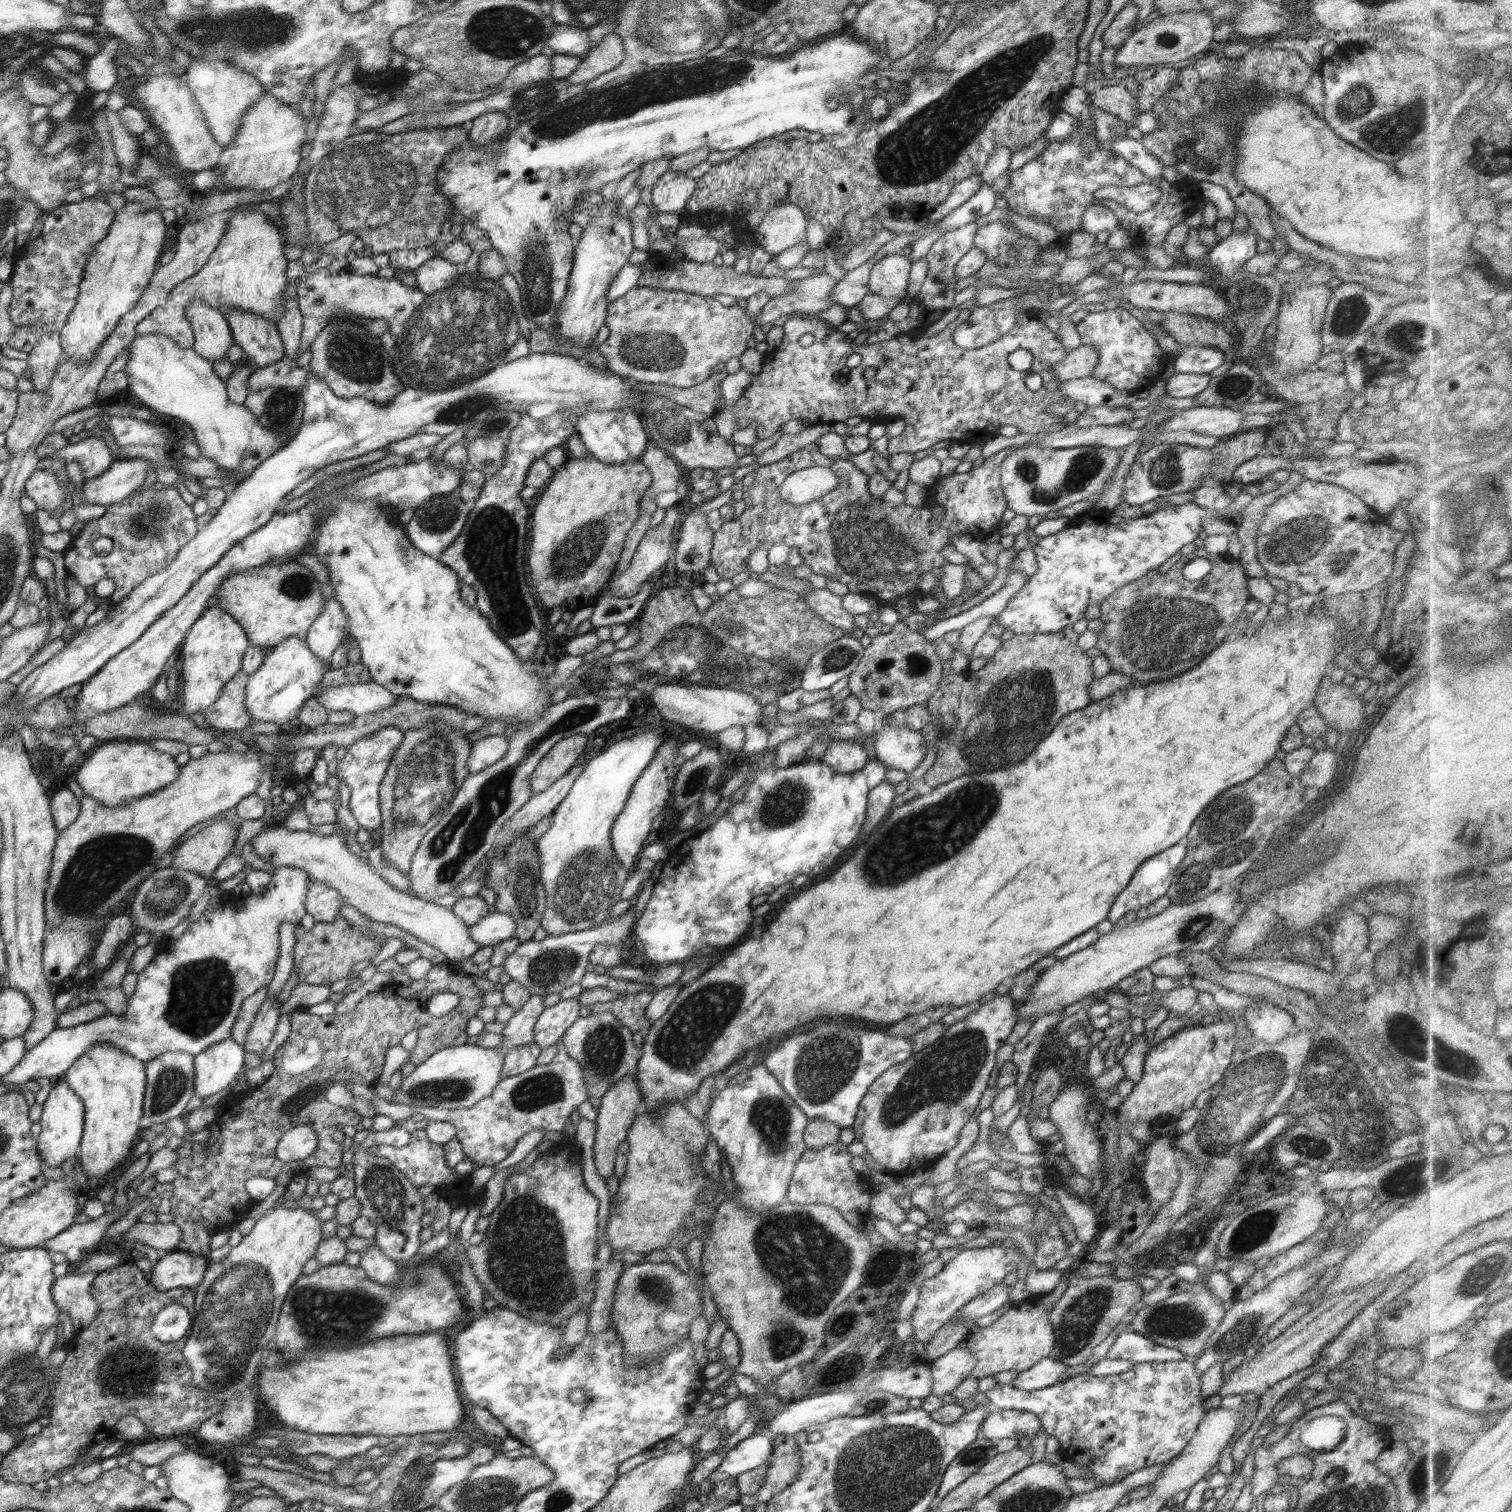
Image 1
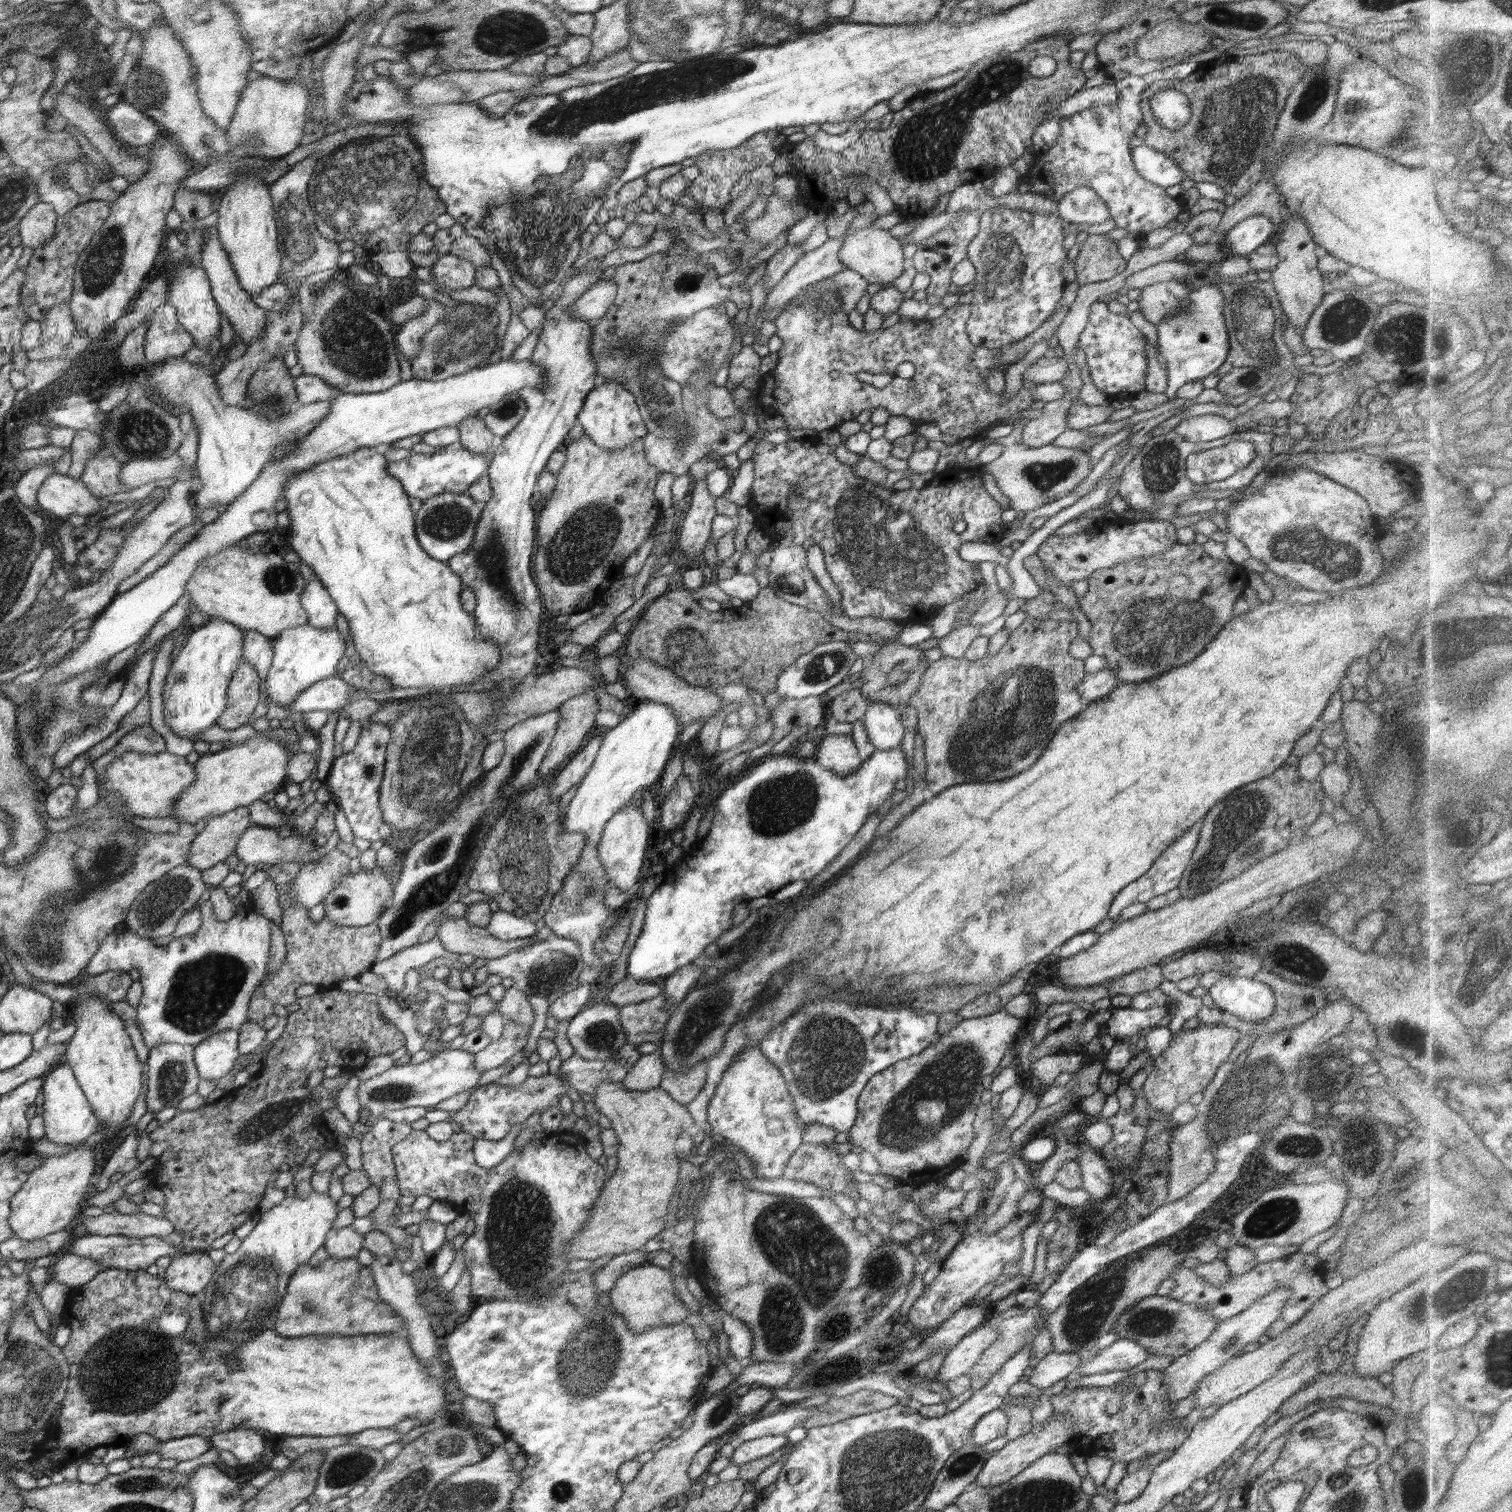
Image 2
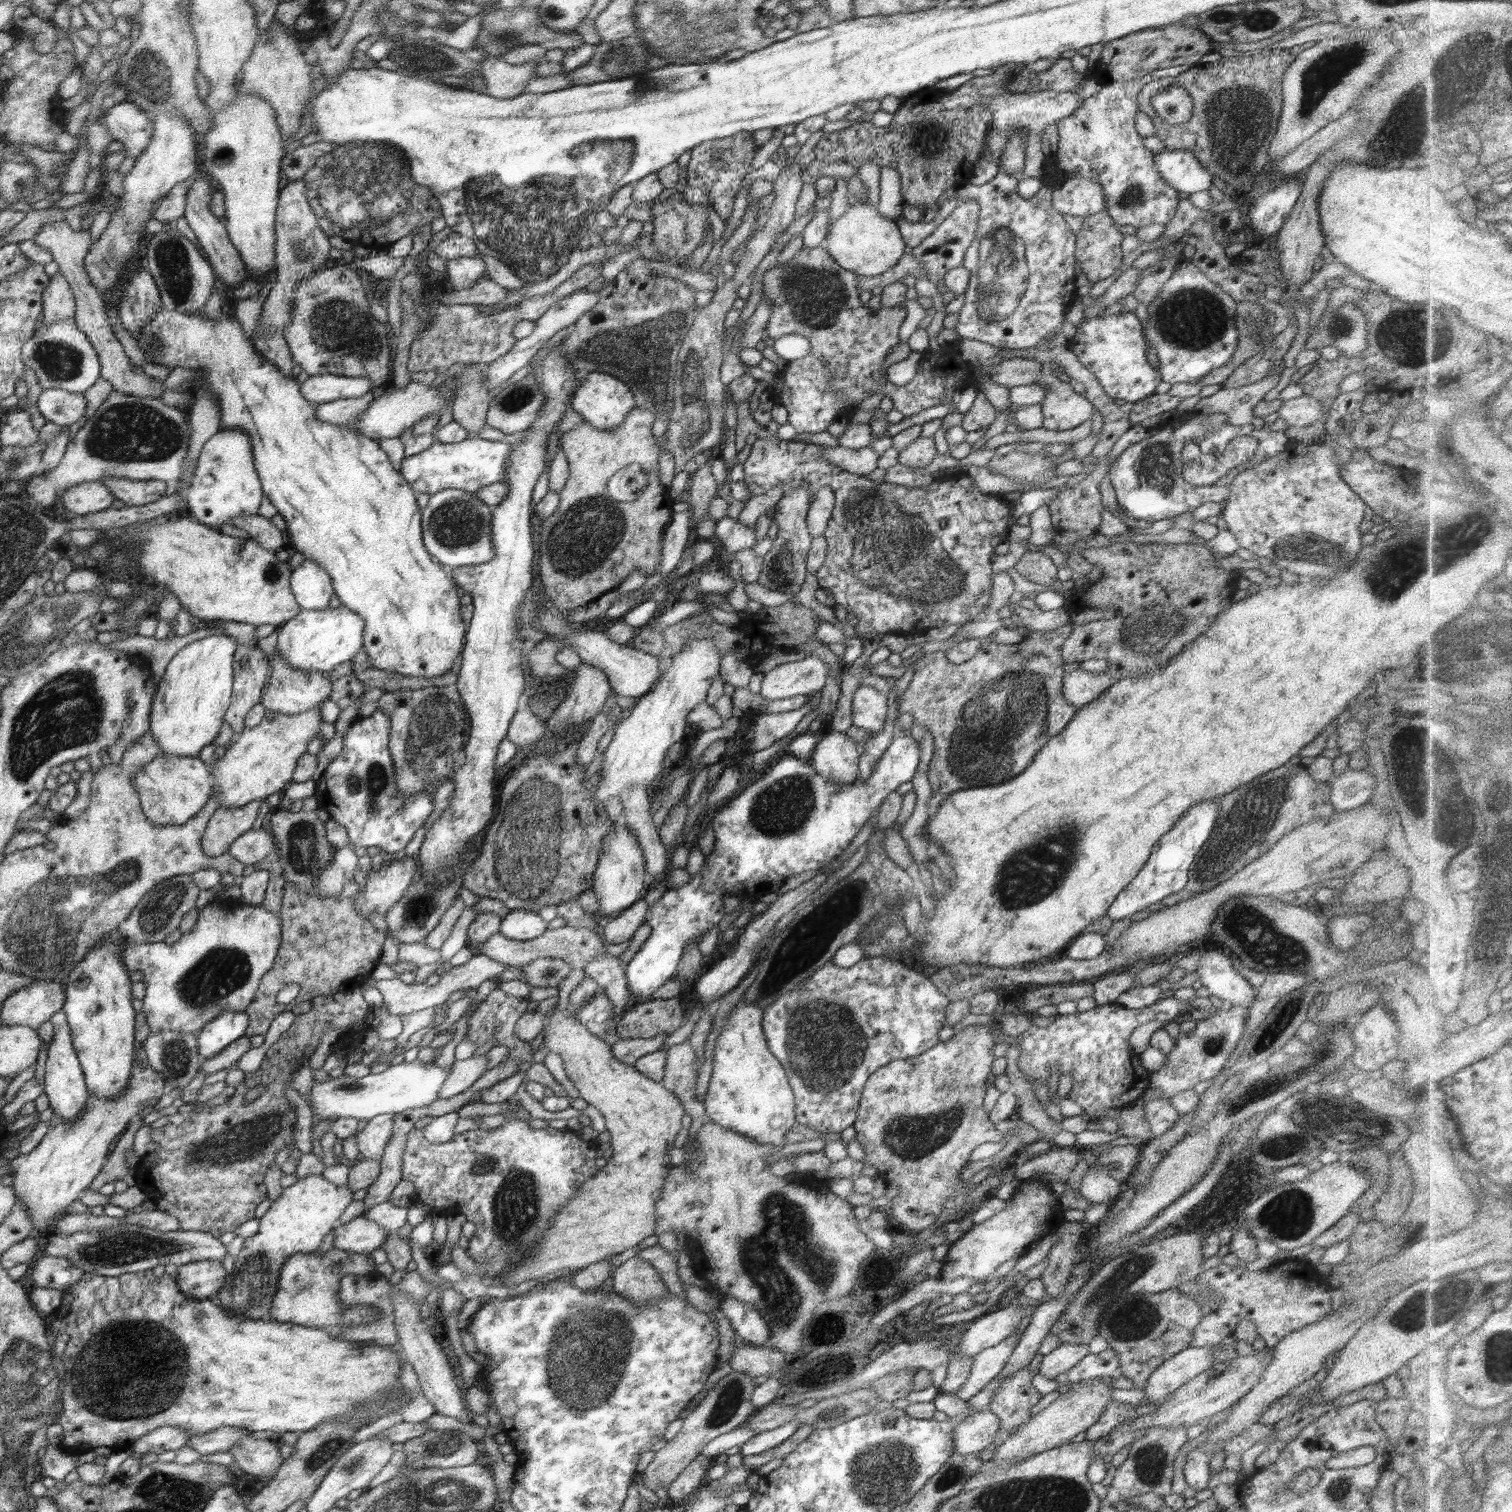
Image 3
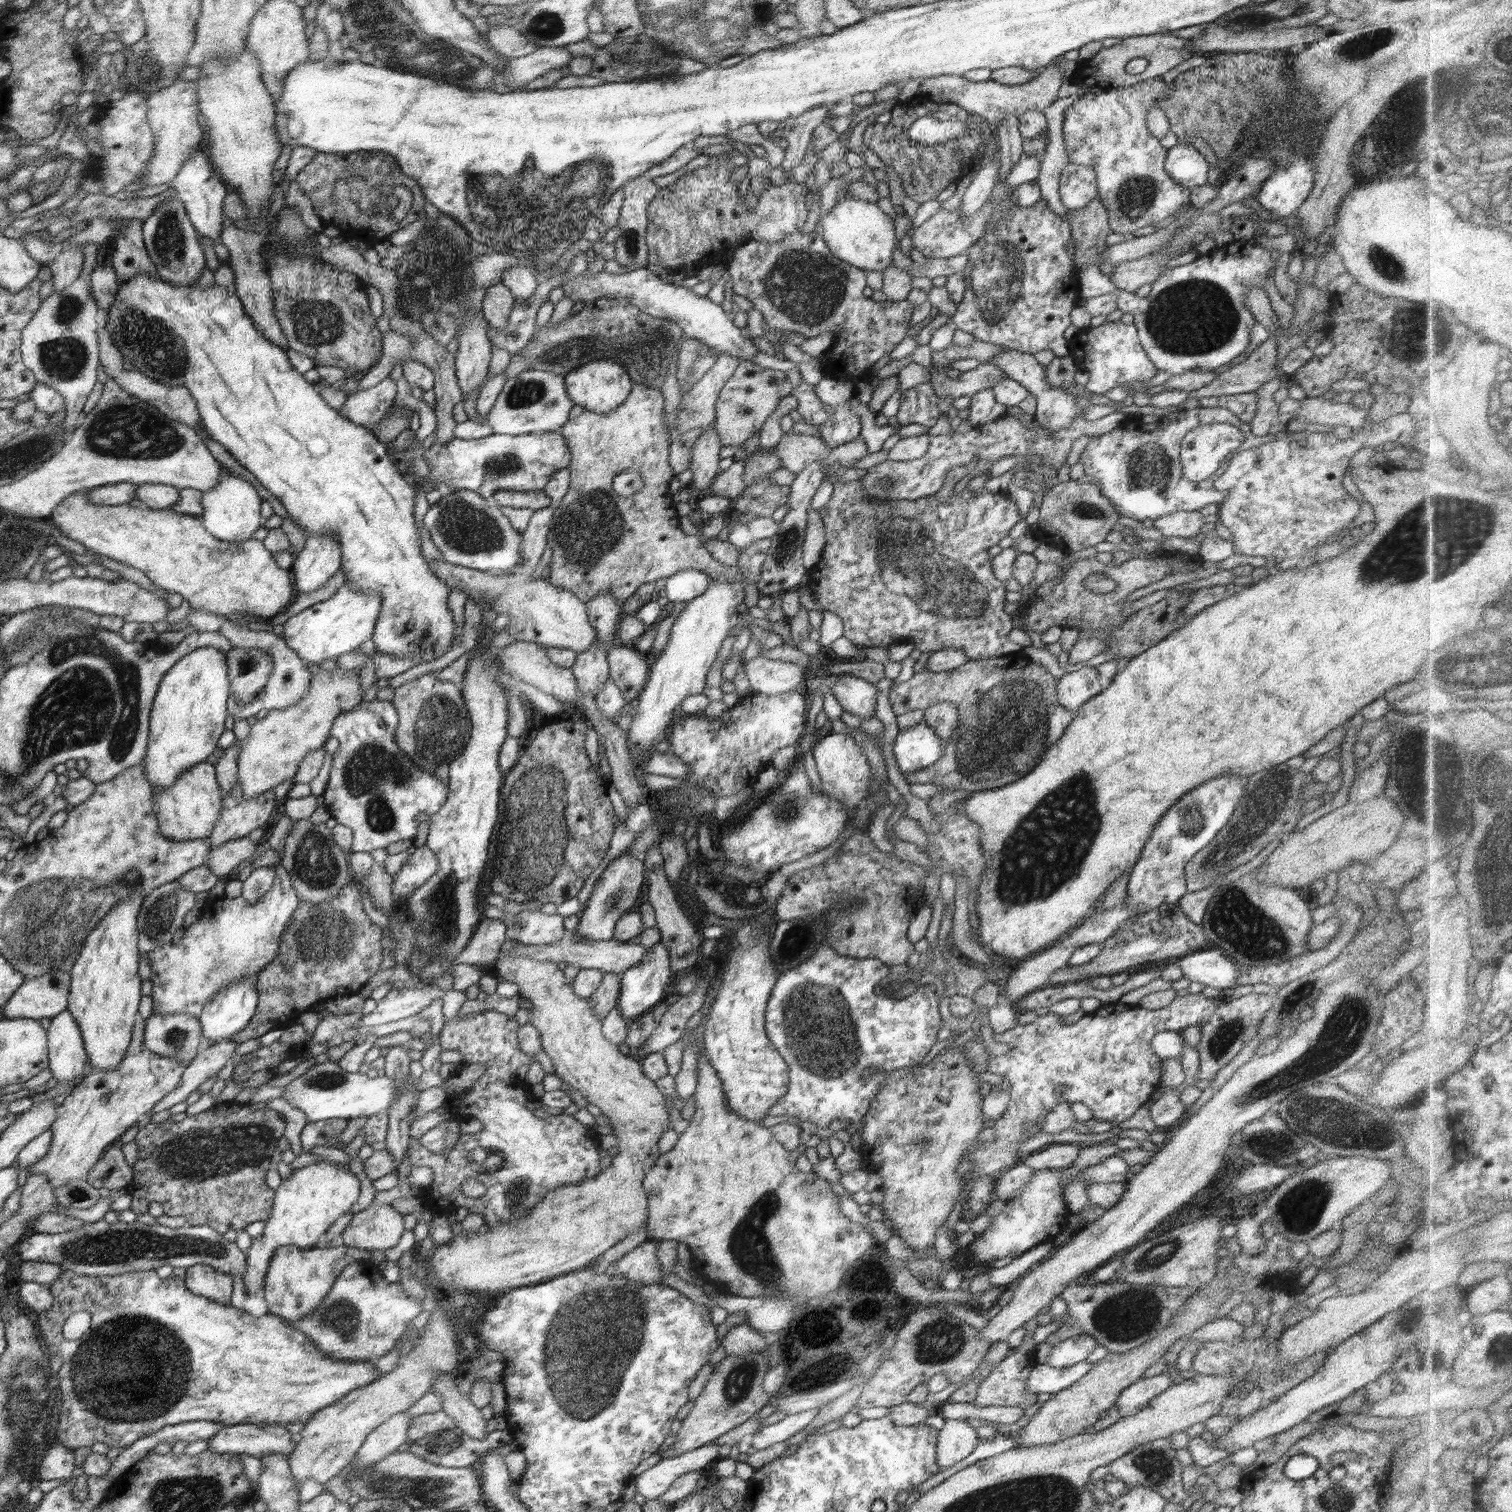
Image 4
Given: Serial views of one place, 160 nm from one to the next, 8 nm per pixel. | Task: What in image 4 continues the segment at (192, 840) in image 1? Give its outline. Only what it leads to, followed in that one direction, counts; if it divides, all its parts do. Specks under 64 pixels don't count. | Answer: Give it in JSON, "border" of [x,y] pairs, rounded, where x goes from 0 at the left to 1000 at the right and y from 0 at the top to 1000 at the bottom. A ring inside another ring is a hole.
{"border":[[[155,519],[148,527],[146,542],[136,555],[140,561],[144,561],[152,556],[164,554],[167,549],[173,548],[177,544],[181,534],[183,528],[180,521],[175,525],[163,529],[159,519]]]}

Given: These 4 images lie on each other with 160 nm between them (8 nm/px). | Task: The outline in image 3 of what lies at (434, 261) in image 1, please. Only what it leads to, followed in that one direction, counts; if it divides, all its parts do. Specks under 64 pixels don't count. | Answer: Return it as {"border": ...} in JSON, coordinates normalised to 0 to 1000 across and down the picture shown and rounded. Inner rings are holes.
{"border":[[[317,168],[315,170],[306,170],[294,174],[296,185],[300,192],[313,190],[316,184],[321,181],[319,170]]]}

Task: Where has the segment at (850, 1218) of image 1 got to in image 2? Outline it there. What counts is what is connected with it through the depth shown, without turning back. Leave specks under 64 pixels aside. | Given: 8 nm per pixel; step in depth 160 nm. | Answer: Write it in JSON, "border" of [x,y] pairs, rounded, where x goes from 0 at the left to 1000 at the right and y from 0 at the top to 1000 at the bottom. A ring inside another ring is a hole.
{"border":[[[531,755],[520,771],[518,779],[529,782],[537,782],[537,783],[542,784],[544,787],[550,788],[551,790],[558,790],[565,794],[569,793],[565,775],[558,771],[558,764],[554,761],[548,759],[546,757],[534,757]]]}

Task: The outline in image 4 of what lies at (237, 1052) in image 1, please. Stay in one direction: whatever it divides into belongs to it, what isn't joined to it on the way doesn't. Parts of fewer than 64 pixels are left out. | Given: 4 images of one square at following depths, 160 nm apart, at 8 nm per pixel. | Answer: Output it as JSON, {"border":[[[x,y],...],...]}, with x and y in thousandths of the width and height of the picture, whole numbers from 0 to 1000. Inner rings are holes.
{"border":[[[170,645],[156,649],[148,654],[146,654],[140,663],[137,663],[134,667],[132,675],[133,677],[133,685],[134,687],[140,690],[146,689],[154,687],[155,684],[165,679],[167,672],[170,671],[171,665]]]}

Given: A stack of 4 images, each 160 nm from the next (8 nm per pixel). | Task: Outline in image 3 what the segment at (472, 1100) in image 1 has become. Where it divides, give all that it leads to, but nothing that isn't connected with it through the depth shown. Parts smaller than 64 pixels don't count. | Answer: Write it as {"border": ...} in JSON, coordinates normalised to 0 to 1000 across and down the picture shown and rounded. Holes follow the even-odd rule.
{"border":[[[266,702],[257,706],[248,707],[243,712],[237,713],[226,711],[224,713],[216,714],[214,716],[208,714],[206,719],[206,729],[208,734],[214,740],[218,738],[223,739],[236,739],[237,741],[251,737],[262,737],[270,733],[279,733],[290,727],[293,716],[295,716],[298,708],[294,708],[292,705],[285,705],[274,702]]]}

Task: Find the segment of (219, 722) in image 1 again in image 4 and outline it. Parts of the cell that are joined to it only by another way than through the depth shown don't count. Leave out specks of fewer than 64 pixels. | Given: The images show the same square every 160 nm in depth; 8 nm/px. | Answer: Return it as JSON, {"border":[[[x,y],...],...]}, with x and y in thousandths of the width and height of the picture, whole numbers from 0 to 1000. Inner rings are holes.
{"border":[[[155,429],[151,430],[151,445],[157,464],[162,466],[168,459],[172,459],[180,444],[180,434],[171,429]]]}

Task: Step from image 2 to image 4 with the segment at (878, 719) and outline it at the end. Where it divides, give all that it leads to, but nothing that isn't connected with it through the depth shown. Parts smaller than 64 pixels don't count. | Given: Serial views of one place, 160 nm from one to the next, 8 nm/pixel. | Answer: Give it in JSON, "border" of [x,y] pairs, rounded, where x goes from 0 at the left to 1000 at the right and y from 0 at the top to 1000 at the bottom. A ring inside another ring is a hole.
{"border":[[[557,446],[556,449],[548,455],[560,472],[574,476],[579,472],[579,459],[581,456],[573,450]]]}

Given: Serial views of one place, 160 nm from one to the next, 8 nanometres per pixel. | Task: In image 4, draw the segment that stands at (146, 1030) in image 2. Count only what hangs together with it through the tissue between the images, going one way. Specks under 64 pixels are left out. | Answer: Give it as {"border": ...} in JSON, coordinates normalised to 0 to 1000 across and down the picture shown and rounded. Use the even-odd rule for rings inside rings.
{"border":[[[186,571],[181,573],[181,575],[182,581],[180,587],[170,597],[165,597],[159,593],[157,594],[147,593],[146,595],[138,595],[132,608],[122,615],[122,619],[118,624],[108,624],[98,631],[95,630],[95,634],[101,640],[101,646],[99,648],[101,649],[101,671],[106,672],[126,671],[126,672],[132,673],[134,665],[137,663],[140,663],[140,659],[146,654],[148,654],[156,649],[168,646],[183,634],[185,630],[187,616],[191,613],[198,595],[196,588],[192,583],[190,575]]]}

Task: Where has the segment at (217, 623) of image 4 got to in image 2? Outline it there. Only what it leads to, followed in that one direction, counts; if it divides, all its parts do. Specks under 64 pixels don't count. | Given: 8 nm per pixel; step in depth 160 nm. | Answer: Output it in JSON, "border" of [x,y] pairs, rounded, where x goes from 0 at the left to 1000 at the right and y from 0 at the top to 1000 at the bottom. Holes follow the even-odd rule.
{"border":[[[224,446],[216,448],[205,455],[199,458],[199,460],[192,467],[193,471],[206,471],[207,470],[215,470],[221,472],[231,464],[237,462],[235,460],[235,454],[228,451]]]}

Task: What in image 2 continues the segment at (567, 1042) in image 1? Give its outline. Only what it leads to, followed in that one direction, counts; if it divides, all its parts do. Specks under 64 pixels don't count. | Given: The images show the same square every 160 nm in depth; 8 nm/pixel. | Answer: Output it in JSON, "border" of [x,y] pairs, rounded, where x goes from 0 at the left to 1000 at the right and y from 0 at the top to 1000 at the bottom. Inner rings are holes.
{"border":[[[401,662],[394,663],[378,673],[374,687],[380,693],[380,696],[389,702],[405,700],[406,696],[410,695],[415,688],[409,674],[409,666]]]}

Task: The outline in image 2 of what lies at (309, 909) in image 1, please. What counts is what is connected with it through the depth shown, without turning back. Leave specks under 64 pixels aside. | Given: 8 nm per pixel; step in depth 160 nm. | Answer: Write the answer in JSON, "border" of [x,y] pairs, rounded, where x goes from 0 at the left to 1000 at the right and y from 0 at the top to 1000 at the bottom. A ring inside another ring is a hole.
{"border":[[[248,573],[246,576],[239,575],[237,577],[230,577],[224,581],[223,585],[214,595],[215,607],[222,612],[241,613],[249,610],[249,608],[254,604],[254,598],[260,592],[260,586],[256,578]]]}

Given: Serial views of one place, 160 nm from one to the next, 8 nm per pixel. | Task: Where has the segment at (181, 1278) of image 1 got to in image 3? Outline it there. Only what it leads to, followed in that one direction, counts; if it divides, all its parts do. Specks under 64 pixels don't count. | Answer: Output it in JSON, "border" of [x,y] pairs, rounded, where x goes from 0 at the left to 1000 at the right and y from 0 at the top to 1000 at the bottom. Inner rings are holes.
{"border":[[[146,833],[127,834],[117,839],[114,843],[123,857],[139,859],[149,851],[151,843]]]}

